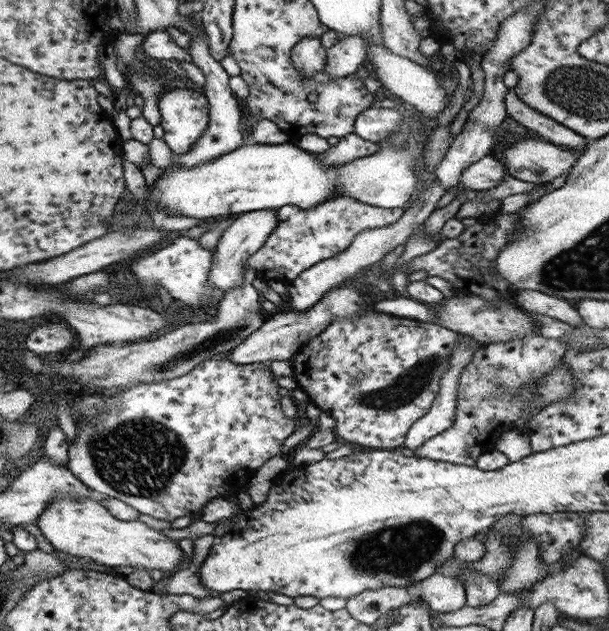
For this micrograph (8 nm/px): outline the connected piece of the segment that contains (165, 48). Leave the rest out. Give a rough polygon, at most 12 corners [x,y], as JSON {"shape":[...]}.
{"shape":[[166,30],[149,32],[142,52],[157,60],[192,62]]}

